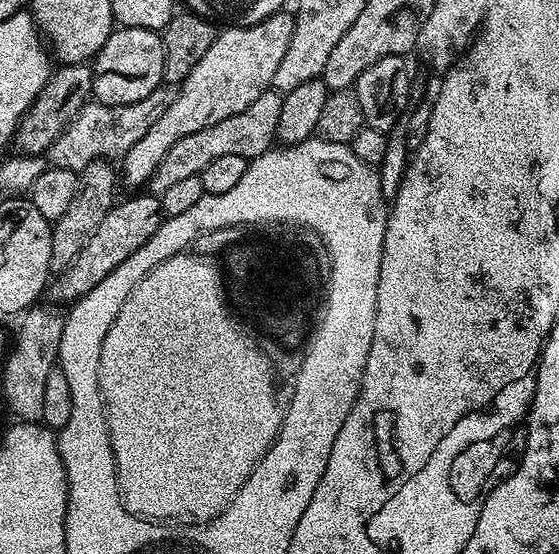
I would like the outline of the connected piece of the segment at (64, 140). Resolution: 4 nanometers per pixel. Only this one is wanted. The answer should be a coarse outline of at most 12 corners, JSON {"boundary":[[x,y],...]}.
{"boundary":[[175,91],[136,104],[93,100],[50,146],[49,165],[81,172],[121,159]]}

